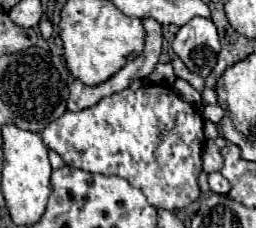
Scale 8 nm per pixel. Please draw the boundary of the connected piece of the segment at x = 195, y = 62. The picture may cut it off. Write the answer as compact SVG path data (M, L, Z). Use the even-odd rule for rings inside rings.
M196 18L182 26L172 44L178 58L200 76L208 76L220 52L216 26L210 18Z

